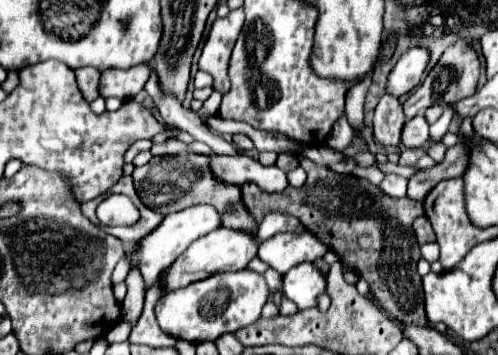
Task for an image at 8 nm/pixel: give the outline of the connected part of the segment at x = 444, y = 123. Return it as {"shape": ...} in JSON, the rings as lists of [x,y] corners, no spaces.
{"shape":[[[446,107],[444,113],[442,113],[442,117],[440,117],[434,125],[430,125],[430,139],[432,139],[434,143],[440,143],[442,137],[448,133],[450,121],[452,121],[452,111]]]}

